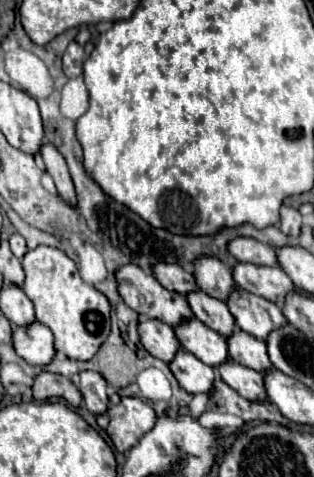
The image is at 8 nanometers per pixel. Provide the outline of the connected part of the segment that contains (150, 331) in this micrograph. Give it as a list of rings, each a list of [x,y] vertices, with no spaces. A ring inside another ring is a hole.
[[[140,318],[138,320],[138,334],[140,334],[140,342],[142,346],[156,358],[170,362],[176,354],[176,350],[180,348],[172,326],[164,324],[164,322],[156,322],[152,318]]]

